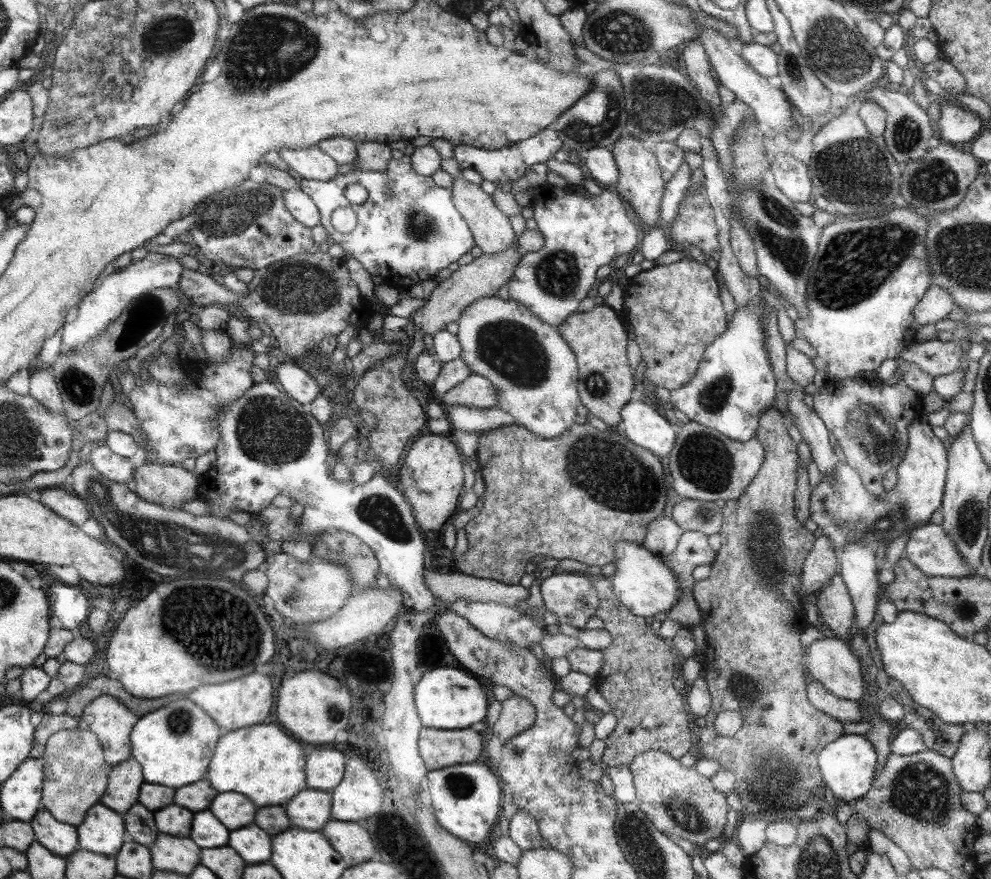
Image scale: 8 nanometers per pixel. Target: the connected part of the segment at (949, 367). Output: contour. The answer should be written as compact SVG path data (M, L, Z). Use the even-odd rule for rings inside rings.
M958 341L914 343L898 356L905 362L915 364L921 372L928 376L944 376L959 369L959 358L964 357L964 348Z

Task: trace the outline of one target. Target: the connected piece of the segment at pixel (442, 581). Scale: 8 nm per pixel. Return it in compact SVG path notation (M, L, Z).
M427 570L423 572L424 585L427 590L437 599L438 604L447 607L463 598L465 600L477 600L484 602L493 602L495 604L507 605L511 609L523 609L525 600L529 596L529 591L521 585L506 585L491 579L477 579L471 576L463 575L458 572L439 574L437 571Z

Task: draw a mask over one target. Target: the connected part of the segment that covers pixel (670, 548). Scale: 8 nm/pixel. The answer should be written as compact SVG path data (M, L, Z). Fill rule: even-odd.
M660 516L648 525L641 545L651 553L666 556L675 550L684 531L677 526L676 522L673 522L673 519Z

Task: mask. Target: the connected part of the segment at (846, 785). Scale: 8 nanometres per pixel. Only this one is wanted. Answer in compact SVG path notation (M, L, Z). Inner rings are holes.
M847 734L826 744L820 752L820 770L825 786L829 788L836 800L852 803L861 799L867 790L871 789L873 772L875 772L875 756L871 742L867 742L863 735Z

